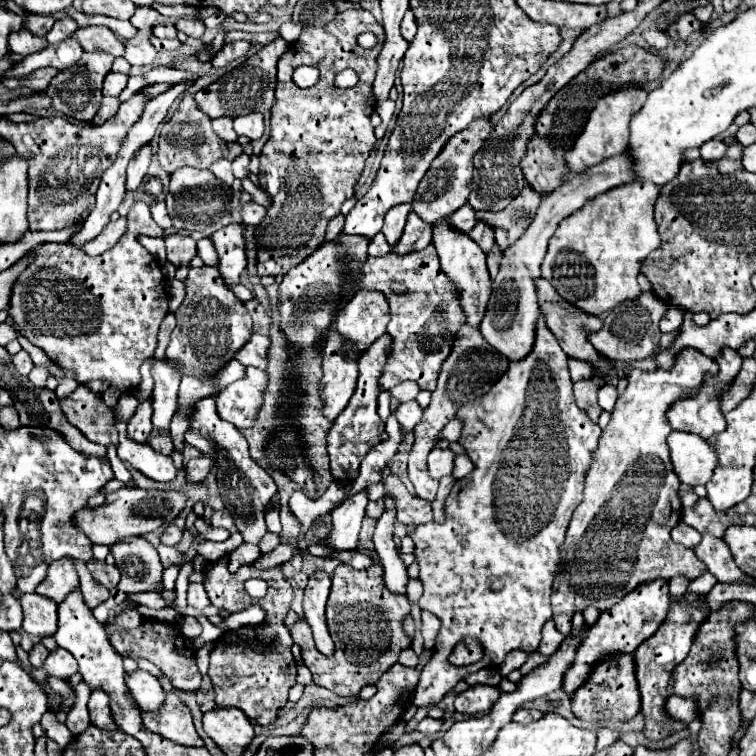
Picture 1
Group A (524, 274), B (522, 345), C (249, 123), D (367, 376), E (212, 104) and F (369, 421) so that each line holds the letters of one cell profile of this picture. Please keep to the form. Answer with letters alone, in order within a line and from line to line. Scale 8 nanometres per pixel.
A B
C
D F
E

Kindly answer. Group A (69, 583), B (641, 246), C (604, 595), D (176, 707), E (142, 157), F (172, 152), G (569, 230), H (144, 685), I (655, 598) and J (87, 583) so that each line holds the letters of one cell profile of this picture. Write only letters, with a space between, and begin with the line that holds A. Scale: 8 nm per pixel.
A
B G
C
D
E
F
H
I
J

